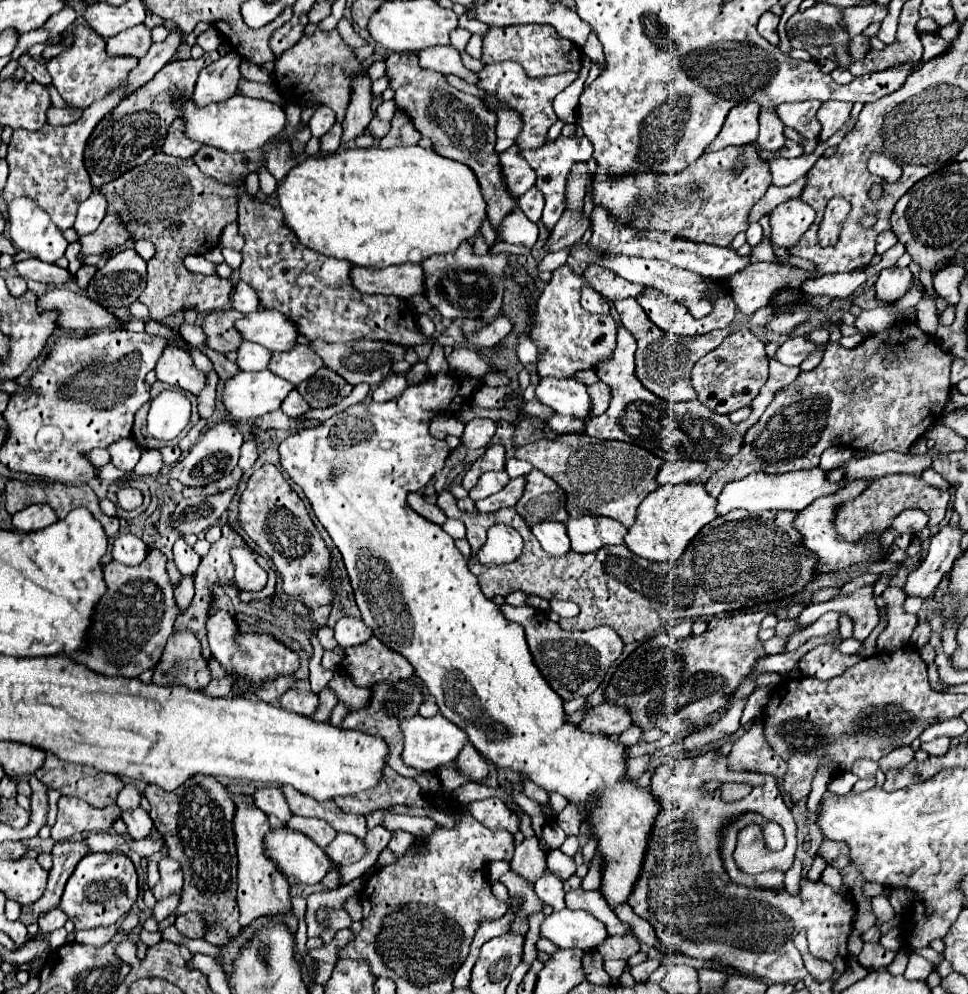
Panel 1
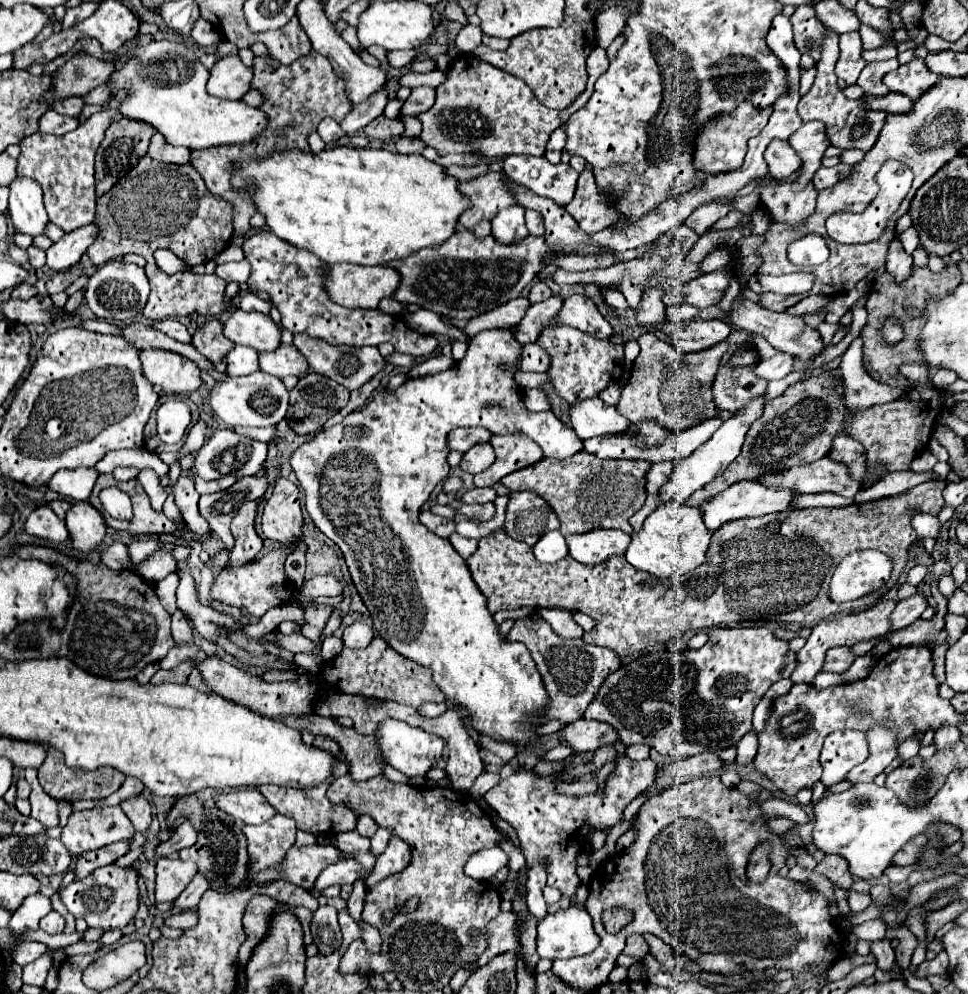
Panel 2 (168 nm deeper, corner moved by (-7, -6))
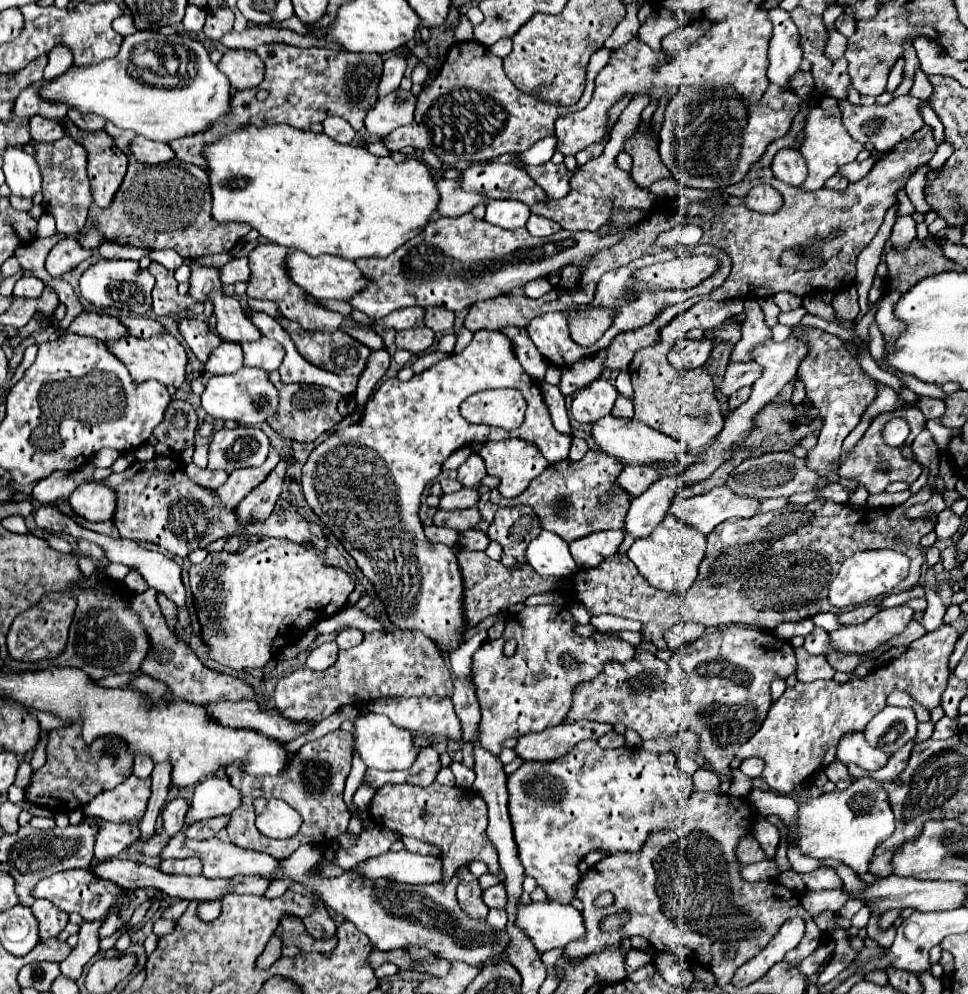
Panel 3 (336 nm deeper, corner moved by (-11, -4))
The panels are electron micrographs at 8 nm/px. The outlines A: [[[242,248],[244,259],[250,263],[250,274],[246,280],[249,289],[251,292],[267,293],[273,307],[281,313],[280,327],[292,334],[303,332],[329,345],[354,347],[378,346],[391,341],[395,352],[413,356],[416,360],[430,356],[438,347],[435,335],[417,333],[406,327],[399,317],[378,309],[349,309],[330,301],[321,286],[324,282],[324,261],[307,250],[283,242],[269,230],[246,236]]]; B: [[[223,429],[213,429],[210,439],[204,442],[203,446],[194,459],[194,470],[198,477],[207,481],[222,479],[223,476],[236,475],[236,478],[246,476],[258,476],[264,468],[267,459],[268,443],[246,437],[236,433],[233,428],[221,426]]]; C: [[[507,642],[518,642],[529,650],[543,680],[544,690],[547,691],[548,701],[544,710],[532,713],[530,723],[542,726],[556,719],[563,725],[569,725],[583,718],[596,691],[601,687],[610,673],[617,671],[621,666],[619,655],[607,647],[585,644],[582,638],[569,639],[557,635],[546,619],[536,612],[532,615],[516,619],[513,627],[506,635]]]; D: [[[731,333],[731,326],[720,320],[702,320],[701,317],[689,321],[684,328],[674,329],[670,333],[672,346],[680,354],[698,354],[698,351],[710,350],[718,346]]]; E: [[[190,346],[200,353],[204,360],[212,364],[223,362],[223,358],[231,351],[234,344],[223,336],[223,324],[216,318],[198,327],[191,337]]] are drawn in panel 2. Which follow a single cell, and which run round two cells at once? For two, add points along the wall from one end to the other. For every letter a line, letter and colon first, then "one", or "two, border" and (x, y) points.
A: one
B: one
C: one
D: one
E: one

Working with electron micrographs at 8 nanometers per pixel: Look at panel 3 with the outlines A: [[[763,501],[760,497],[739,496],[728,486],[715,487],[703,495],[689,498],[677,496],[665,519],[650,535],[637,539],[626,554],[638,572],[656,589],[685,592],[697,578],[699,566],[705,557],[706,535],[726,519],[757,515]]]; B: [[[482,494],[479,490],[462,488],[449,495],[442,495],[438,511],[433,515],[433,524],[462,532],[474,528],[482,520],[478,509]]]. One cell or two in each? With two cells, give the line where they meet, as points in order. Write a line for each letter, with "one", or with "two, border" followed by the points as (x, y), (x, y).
A: two, border (668, 514), (675, 516), (685, 524), (691, 525), (705, 535)
B: two, border (476, 507), (457, 508), (438, 509)

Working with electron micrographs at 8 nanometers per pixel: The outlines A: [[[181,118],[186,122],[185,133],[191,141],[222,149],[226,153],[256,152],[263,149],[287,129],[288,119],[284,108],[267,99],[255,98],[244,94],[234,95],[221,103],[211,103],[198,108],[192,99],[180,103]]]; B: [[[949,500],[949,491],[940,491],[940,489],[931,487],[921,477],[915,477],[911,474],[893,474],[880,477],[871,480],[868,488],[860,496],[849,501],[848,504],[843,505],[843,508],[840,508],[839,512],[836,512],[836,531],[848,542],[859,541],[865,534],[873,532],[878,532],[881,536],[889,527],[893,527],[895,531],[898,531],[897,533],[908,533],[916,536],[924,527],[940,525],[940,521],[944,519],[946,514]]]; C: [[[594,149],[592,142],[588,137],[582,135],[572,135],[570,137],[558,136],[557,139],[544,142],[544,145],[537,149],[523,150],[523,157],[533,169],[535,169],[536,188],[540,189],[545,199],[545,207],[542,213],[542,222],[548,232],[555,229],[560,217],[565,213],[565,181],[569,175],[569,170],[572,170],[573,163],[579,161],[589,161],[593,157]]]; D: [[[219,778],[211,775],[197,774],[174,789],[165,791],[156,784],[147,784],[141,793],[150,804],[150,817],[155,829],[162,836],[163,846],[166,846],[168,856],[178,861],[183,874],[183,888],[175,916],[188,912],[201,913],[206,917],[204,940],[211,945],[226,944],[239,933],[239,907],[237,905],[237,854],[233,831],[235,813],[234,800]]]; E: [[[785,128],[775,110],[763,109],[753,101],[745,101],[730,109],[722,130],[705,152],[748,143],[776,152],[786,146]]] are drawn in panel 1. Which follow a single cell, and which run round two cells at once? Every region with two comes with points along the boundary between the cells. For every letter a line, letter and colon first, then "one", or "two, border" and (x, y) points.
A: one
B: two, border (929, 525), (928, 517), (921, 509), (905, 508), (891, 521), (891, 526)
C: one
D: one
E: two, border (761, 108), (757, 114), (758, 132), (755, 142)

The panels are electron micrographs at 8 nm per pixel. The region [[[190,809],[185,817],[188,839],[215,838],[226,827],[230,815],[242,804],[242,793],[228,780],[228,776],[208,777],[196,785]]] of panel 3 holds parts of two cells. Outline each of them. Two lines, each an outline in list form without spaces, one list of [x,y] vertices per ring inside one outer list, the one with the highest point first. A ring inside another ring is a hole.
[[[228,776],[208,777],[196,785],[194,792],[185,827],[195,821],[230,816],[242,804],[242,793],[231,785]]]
[[[230,816],[212,817],[204,821],[195,821],[185,827],[188,839],[206,840],[215,838],[219,830],[226,827]]]

